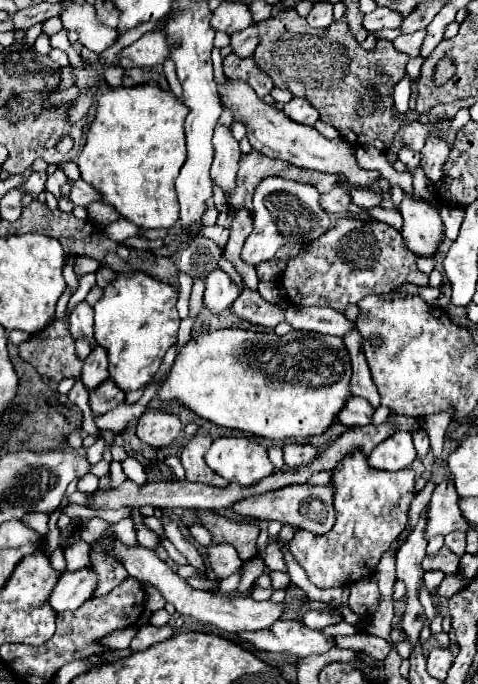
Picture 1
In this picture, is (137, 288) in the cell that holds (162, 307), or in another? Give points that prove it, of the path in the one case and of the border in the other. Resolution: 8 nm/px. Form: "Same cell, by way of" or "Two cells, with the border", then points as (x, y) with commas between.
Same cell, by way of (144, 306)

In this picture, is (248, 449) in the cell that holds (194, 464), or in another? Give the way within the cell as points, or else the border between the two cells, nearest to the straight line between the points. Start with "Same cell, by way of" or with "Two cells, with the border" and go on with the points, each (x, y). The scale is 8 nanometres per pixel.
Two cells, with the border (213, 439), (211, 447), (205, 454), (205, 462), (215, 474), (222, 476), (230, 483)

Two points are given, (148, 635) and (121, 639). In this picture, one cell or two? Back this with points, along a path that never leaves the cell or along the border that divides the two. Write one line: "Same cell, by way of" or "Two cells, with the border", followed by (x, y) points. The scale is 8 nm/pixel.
Two cells, with the border (129, 648), (131, 640), (135, 637), (135, 634), (137, 634), (138, 632), (139, 624)

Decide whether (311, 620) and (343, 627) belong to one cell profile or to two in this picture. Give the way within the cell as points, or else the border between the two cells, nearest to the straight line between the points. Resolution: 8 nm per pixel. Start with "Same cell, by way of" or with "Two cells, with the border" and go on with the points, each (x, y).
Two cells, with the border (321, 631), (323, 628), (331, 627), (332, 625), (342, 622), (343, 620)

